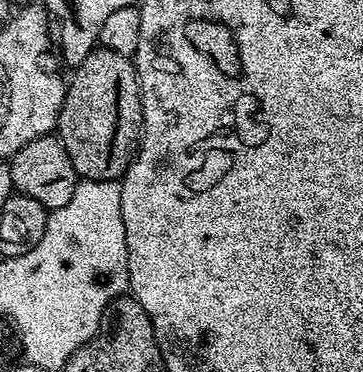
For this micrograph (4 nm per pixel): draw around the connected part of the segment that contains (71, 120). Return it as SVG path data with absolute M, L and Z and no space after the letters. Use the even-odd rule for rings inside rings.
M99 46L70 73L63 104L60 107L57 135L73 162L73 170L84 180L119 180L127 172L139 150L143 131L143 99L139 96L139 73L132 57L117 54L117 50Z

